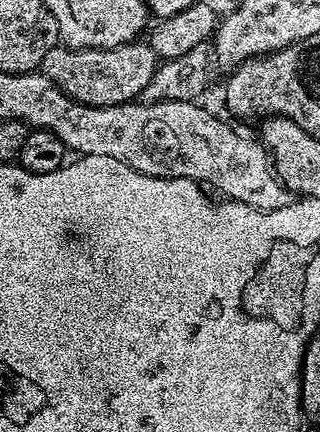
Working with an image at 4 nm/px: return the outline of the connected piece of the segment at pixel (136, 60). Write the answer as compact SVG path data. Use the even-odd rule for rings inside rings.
M139 39L111 49L68 49L59 43L44 55L40 69L73 101L92 107L112 107L137 102L159 64L160 58L154 54L154 48Z

